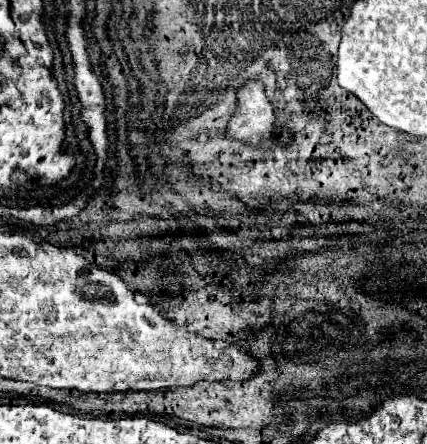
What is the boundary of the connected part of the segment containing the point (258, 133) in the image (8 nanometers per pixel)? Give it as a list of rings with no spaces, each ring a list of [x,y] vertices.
[[[250,80],[238,90],[238,110],[228,122],[228,138],[258,144],[274,130],[274,110],[258,80]]]

